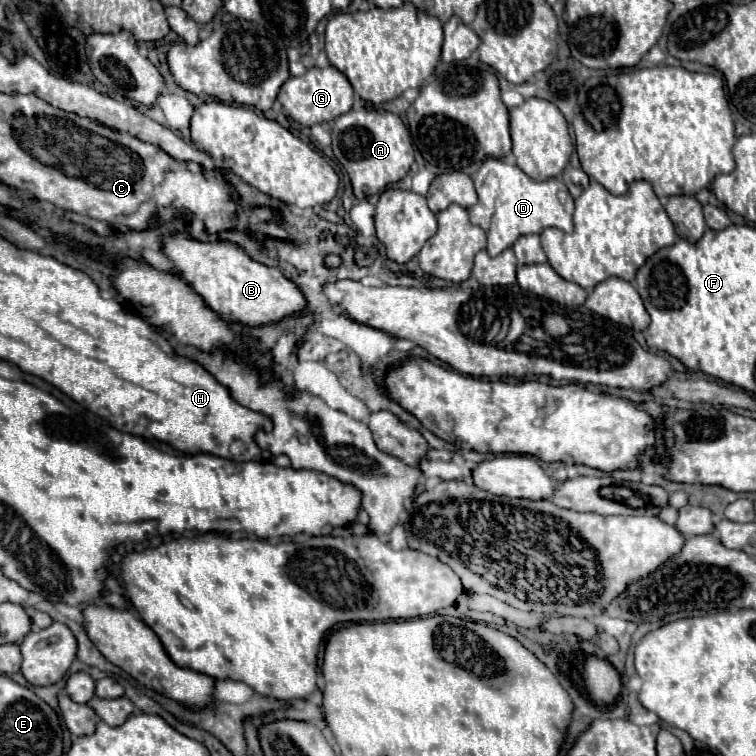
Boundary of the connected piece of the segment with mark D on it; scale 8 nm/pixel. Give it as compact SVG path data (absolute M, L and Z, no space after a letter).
M486 158L474 178L474 186L478 192L478 204L468 208L468 214L470 222L486 232L486 250L490 256L498 256L502 250L512 248L512 244L524 234L540 234L546 228L572 232L574 200L560 178L536 182L518 166L506 164L498 158Z

